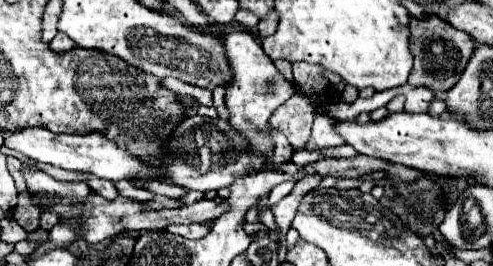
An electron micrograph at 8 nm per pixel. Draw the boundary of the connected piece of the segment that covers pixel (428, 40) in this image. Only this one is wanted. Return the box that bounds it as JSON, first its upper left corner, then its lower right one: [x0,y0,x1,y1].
[409,16,473,92]

